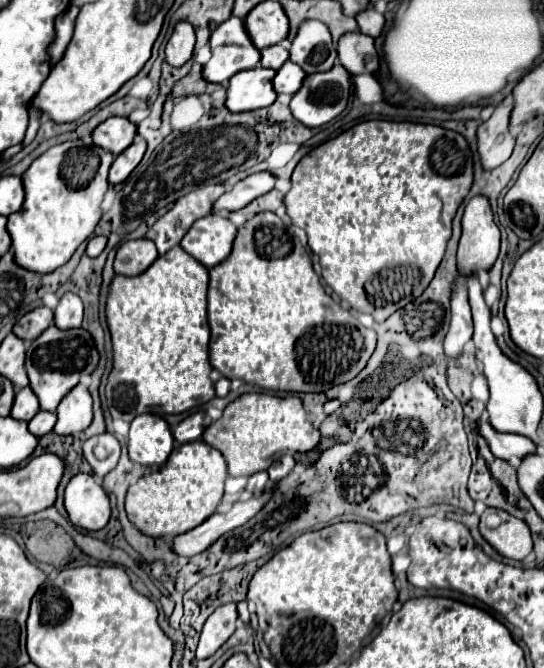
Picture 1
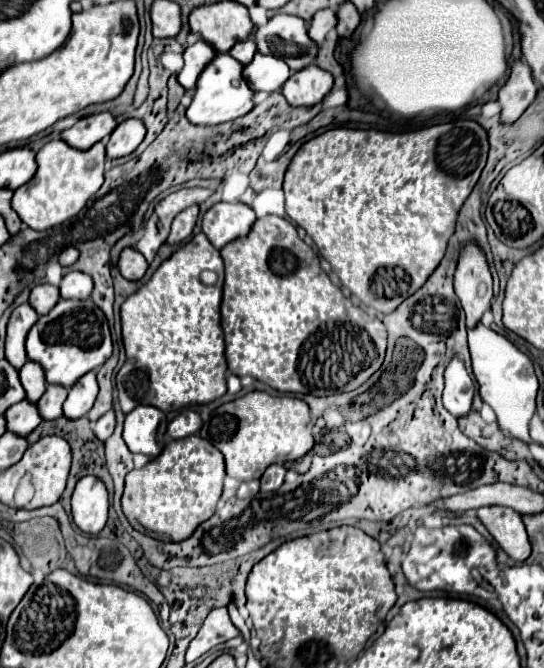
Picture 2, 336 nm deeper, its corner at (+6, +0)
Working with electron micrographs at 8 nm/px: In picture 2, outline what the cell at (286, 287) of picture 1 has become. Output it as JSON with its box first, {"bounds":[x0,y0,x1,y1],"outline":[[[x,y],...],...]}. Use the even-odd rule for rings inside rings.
{"bounds":[220,215,386,397],"outline":[[[278,215],[260,217],[246,237],[228,243],[220,253],[226,265],[222,329],[230,373],[238,377],[250,375],[282,393],[310,393],[322,397],[354,391],[380,369],[386,355],[384,323],[378,317],[368,317],[360,307],[352,305],[352,301],[348,303],[340,287],[336,287],[320,267],[318,255],[300,239],[292,223]]]}

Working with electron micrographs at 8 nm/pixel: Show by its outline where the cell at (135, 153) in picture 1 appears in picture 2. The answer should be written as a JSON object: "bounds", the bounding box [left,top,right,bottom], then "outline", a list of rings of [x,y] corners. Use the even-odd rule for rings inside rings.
{"bounds":[106,119,146,159],"outline":[[[126,119],[126,121],[122,121],[112,131],[112,135],[108,137],[106,157],[116,159],[116,157],[130,155],[142,143],[144,135],[146,135],[146,127],[144,127],[142,119]]]}

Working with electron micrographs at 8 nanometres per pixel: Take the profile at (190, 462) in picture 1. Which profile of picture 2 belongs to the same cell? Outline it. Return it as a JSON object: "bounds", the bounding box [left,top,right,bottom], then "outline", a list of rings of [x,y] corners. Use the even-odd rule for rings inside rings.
{"bounds":[122,435,224,541],"outline":[[[198,435],[170,441],[158,457],[126,475],[126,489],[122,495],[124,515],[132,525],[136,521],[148,533],[164,535],[170,541],[182,541],[214,515],[222,495],[224,475],[222,453],[218,453],[210,441]]]}

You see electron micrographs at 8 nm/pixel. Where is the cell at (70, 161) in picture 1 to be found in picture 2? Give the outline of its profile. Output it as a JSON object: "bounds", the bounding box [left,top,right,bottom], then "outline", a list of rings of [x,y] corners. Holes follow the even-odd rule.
{"bounds":[12,141,106,231],"outline":[[[50,141],[38,151],[36,161],[36,175],[28,183],[18,187],[18,191],[14,191],[12,207],[20,215],[24,225],[36,231],[44,231],[74,217],[86,205],[86,201],[100,189],[100,185],[104,183],[106,145],[104,141],[98,141],[94,147],[80,151],[72,149],[64,141]]]}

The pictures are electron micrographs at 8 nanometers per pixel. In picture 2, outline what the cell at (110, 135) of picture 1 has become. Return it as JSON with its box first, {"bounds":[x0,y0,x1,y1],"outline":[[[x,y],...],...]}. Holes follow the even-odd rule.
{"bounds":[62,113,116,151],"outline":[[[96,113],[96,115],[88,115],[76,121],[76,125],[72,125],[70,129],[62,131],[62,139],[70,145],[76,147],[80,151],[90,149],[94,143],[102,141],[104,137],[108,137],[114,129],[116,129],[116,119],[112,113]]]}

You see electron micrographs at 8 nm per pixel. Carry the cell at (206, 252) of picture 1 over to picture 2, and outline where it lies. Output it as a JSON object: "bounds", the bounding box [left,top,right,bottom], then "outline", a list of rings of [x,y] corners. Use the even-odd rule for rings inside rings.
{"bounds":[202,201,254,249],"outline":[[[220,201],[206,211],[202,219],[202,231],[216,249],[222,249],[226,243],[244,237],[254,221],[254,209],[246,203]]]}

